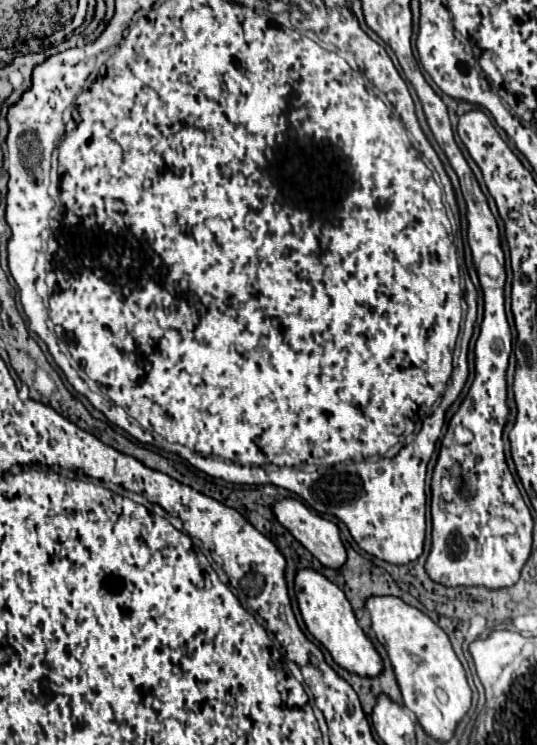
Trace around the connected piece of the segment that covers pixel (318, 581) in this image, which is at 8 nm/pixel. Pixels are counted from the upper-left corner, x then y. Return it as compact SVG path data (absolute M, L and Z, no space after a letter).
M300 570L296 576L296 586L300 592L296 592L298 598L298 606L302 612L302 618L308 626L308 632L330 652L330 656L334 658L334 662L358 676L368 676L368 678L376 678L384 672L384 662L378 654L378 650L374 648L374 644L370 642L370 638L362 632L362 628L358 626L358 620L354 616L354 610L346 598L346 594L332 584L326 576L314 572L314 570Z

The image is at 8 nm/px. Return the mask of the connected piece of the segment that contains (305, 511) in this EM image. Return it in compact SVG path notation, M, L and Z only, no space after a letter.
M280 500L280 502L274 504L272 512L276 514L278 522L280 522L286 530L290 530L290 534L292 534L312 556L316 556L316 558L322 562L322 566L326 566L326 568L336 568L336 570L344 566L344 562L348 560L348 556L346 556L344 542L342 542L342 538L340 538L340 528L338 528L334 522L330 522L330 520L326 520L326 518L314 514L310 508L306 508L306 506L304 506L302 502L298 502L298 500Z

